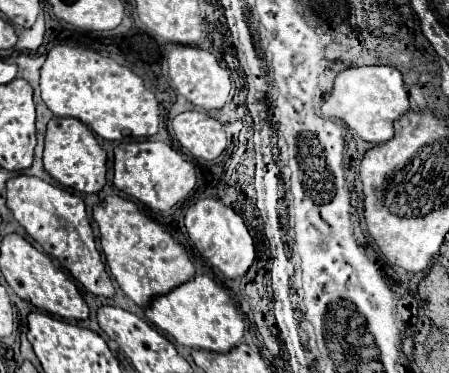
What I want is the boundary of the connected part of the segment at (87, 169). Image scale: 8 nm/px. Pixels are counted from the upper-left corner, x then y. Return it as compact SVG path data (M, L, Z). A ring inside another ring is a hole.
M52 117L46 129L44 169L64 187L80 193L100 193L106 185L106 151L96 141L94 133L70 117Z

